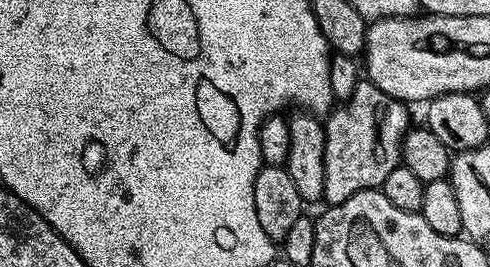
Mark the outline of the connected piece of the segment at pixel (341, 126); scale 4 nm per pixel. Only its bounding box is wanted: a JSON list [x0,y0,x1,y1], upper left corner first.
[323,80,407,206]

